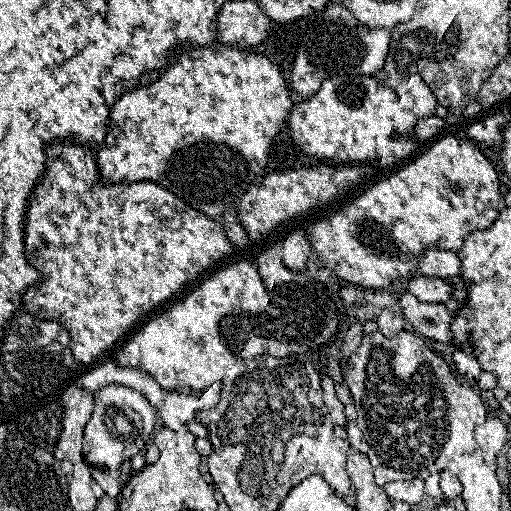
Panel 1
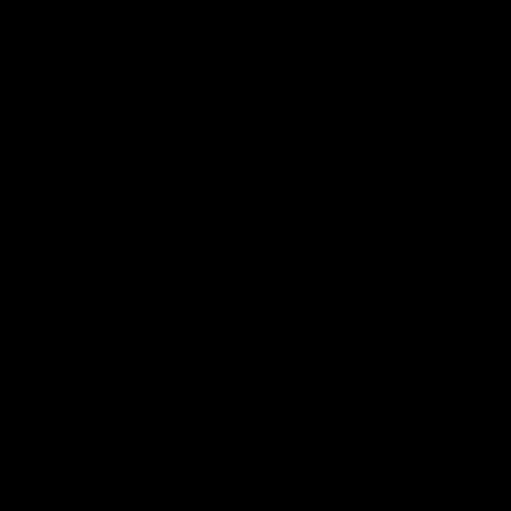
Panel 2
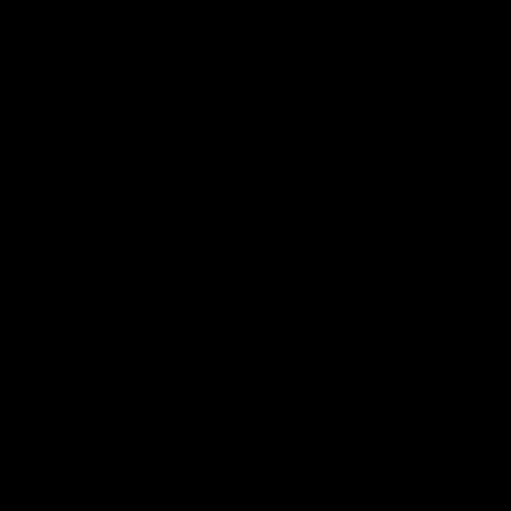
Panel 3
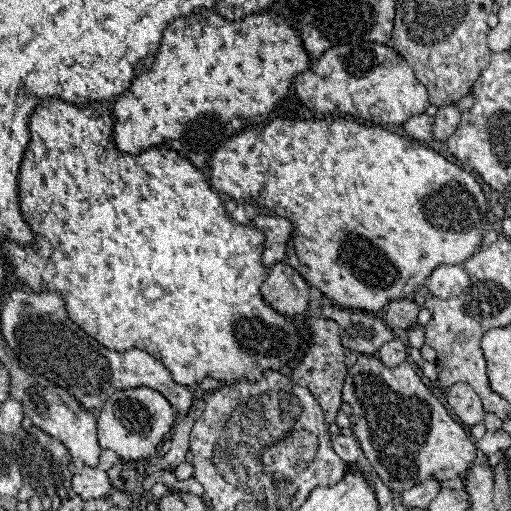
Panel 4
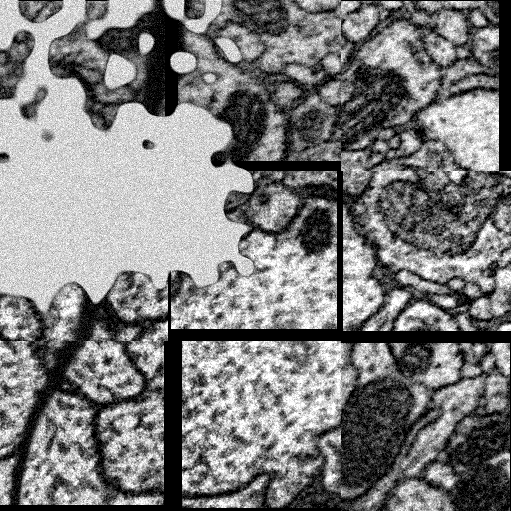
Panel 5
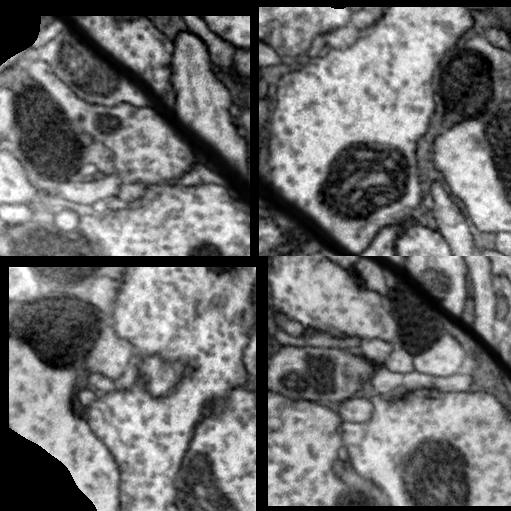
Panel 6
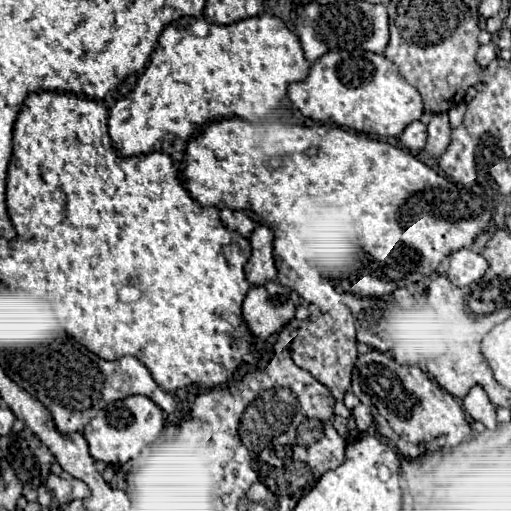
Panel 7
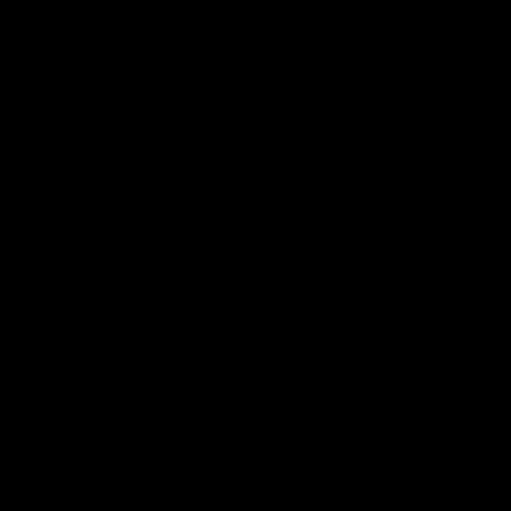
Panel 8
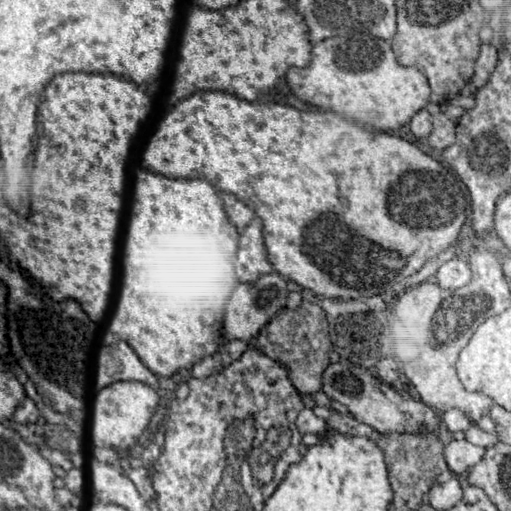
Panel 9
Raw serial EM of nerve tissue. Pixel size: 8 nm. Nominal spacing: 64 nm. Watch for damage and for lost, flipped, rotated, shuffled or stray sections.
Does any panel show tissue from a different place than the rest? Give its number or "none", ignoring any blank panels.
6

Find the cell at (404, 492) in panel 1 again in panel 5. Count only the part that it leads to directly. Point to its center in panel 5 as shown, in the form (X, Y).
(443, 51)

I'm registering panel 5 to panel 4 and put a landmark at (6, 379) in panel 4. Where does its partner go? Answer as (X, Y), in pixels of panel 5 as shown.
(405, 484)

